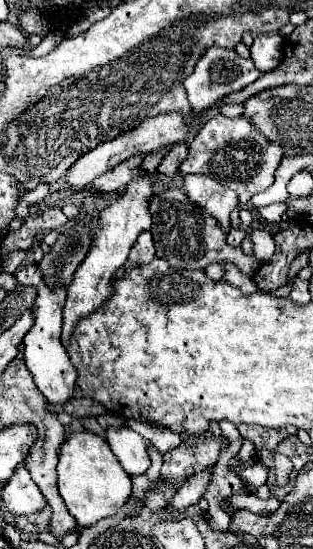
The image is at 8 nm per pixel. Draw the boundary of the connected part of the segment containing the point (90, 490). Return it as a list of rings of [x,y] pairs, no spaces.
[[[88,430],[72,434],[60,448],[58,492],[64,498],[78,526],[92,526],[106,516],[114,516],[130,496],[130,476],[112,454],[108,442]]]

